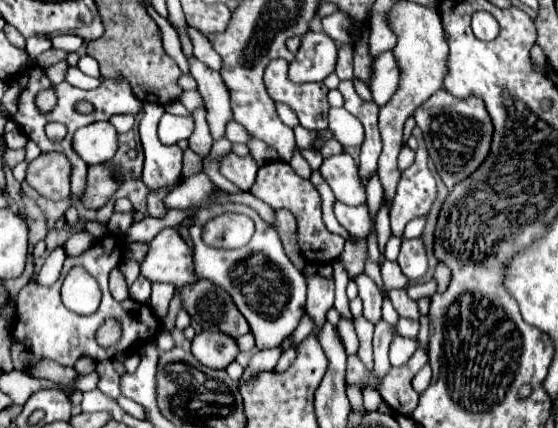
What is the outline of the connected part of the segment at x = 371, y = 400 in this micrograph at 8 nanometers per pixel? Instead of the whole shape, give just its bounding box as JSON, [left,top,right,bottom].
[360,384,380,410]

